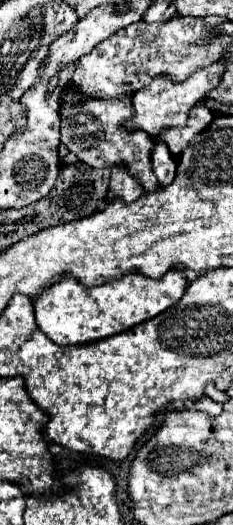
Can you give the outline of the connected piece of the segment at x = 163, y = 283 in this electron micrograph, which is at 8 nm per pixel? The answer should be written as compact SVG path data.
M168 271L164 279L144 279L144 275L132 273L98 287L82 287L74 279L66 277L36 299L36 323L40 331L56 345L94 343L156 317L158 313L178 303L184 291L186 279L182 271Z

